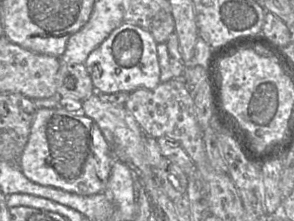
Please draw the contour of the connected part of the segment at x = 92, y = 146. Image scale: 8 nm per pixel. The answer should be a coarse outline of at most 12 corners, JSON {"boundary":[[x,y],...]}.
{"boundary":[[36,111],[18,167],[34,183],[104,192],[113,161],[92,119]]}

